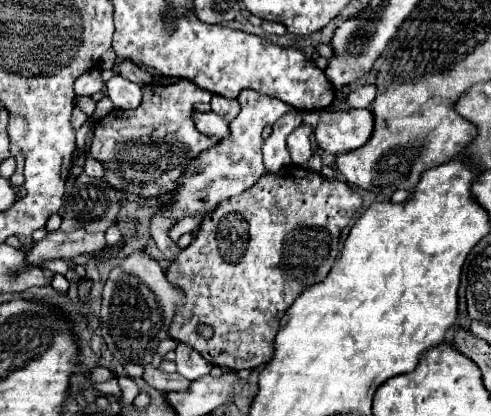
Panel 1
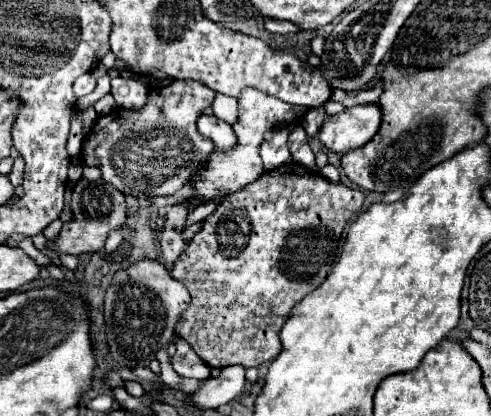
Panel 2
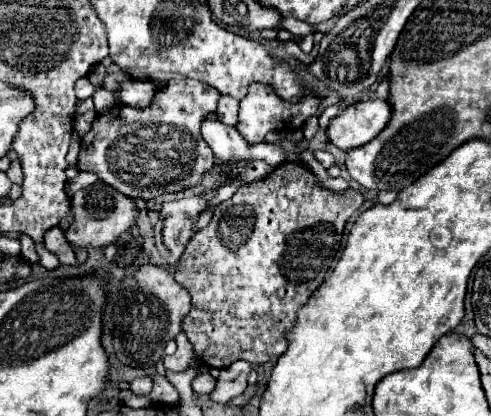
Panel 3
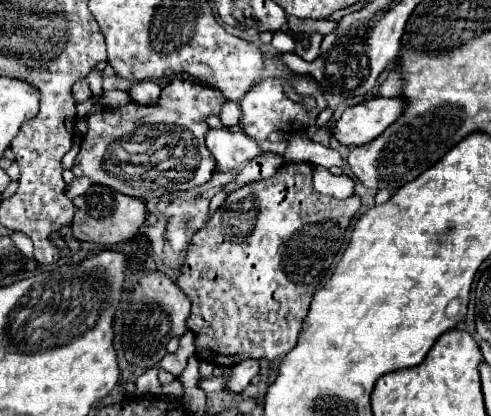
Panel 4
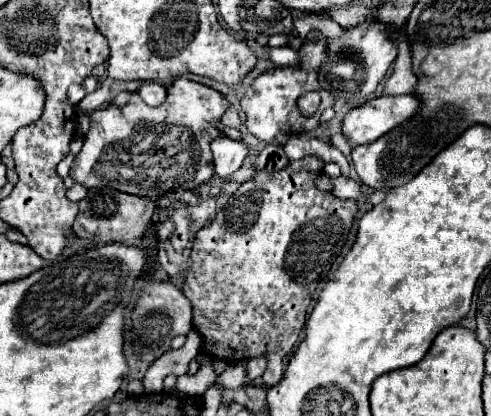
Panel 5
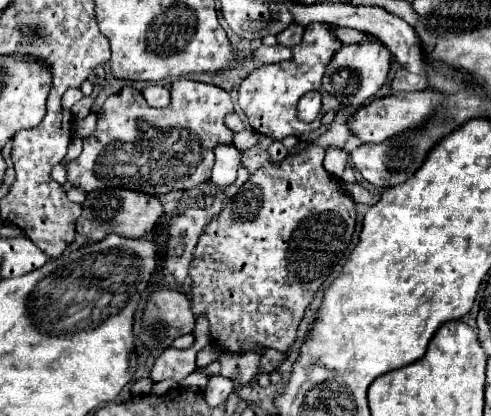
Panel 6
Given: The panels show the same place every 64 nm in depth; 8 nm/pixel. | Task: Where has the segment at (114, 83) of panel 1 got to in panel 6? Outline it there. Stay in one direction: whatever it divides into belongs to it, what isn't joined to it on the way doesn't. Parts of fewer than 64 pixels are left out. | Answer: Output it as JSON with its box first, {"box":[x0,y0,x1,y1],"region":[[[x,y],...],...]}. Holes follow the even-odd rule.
{"box":[142,86,170,108],"region":[[[146,86],[142,90],[142,96],[146,98],[146,102],[150,106],[156,106],[156,108],[162,108],[162,106],[168,106],[168,100],[170,100],[170,92],[164,88],[164,86]]]}

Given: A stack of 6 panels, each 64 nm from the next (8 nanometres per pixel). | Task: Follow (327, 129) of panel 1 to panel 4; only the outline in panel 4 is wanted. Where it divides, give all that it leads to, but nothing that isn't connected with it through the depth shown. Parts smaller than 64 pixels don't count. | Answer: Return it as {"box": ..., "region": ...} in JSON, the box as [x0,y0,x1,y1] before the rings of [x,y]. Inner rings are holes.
{"box":[332,98,404,144],"region":[[[370,98],[344,110],[334,122],[332,136],[340,144],[368,144],[378,138],[394,120],[400,118],[404,100],[398,98]]]}

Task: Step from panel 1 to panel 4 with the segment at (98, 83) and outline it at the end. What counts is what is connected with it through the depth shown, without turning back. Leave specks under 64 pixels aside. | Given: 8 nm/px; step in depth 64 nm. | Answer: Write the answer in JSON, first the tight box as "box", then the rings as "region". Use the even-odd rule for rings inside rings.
{"box":[74,80,90,102],"region":[[[80,80],[74,84],[74,100],[76,102],[84,102],[90,98],[90,86],[86,80]]]}

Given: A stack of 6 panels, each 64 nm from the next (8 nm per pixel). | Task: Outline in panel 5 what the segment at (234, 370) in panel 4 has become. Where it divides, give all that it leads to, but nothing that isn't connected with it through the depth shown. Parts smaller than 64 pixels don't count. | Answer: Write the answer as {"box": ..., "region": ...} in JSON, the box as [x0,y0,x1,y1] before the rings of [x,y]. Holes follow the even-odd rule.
{"box":[246,356,266,384],"region":[[[264,356],[262,358],[250,358],[250,360],[246,360],[246,384],[254,382],[256,378],[260,378],[262,372],[264,372],[264,368],[266,368],[266,358]]]}

